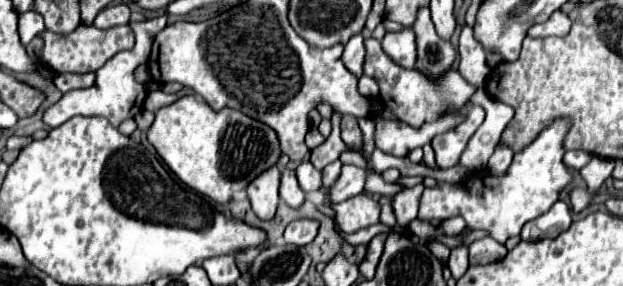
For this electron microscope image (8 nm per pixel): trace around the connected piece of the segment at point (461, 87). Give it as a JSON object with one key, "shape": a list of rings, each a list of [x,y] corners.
{"shape":[[[369,37],[365,41],[365,47],[367,47],[367,57],[365,57],[365,65],[363,65],[363,71],[365,75],[373,77],[377,83],[379,83],[379,89],[381,89],[381,99],[397,113],[399,121],[405,121],[409,123],[411,127],[421,127],[423,123],[431,123],[431,121],[437,121],[439,115],[443,111],[447,111],[449,107],[453,105],[463,105],[473,93],[473,85],[469,85],[461,75],[459,71],[453,69],[453,73],[447,73],[441,81],[429,81],[429,77],[423,77],[421,71],[417,69],[405,69],[405,67],[399,67],[381,47],[381,41],[379,39],[373,39]]]}

